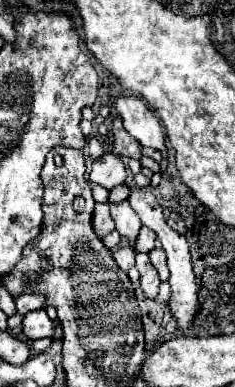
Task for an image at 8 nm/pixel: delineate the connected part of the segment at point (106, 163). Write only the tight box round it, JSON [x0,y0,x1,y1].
[89,152,127,190]

